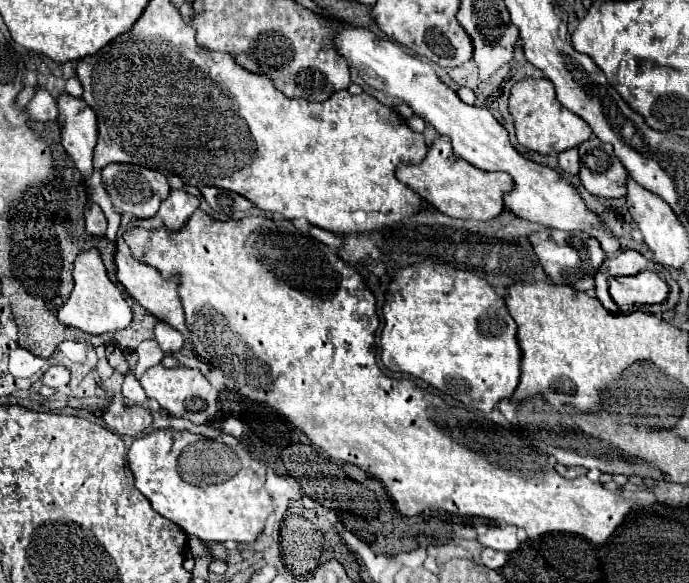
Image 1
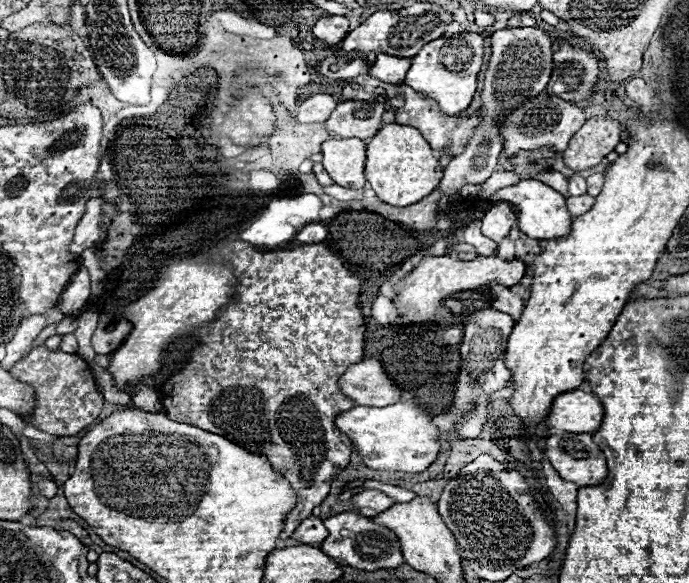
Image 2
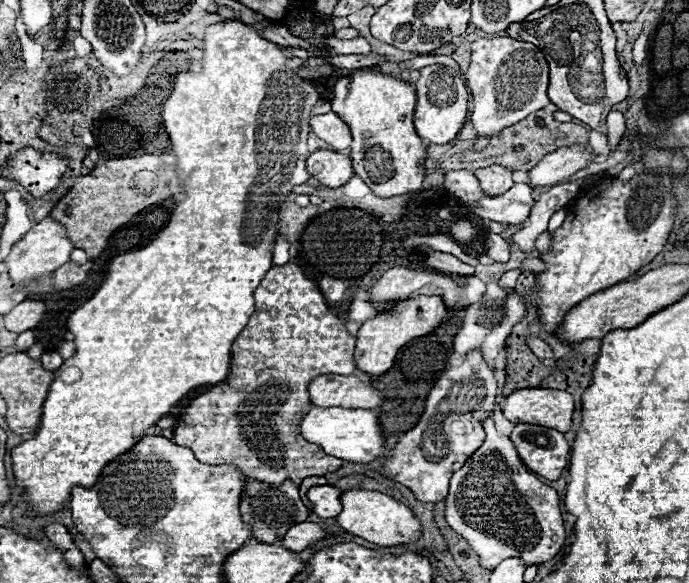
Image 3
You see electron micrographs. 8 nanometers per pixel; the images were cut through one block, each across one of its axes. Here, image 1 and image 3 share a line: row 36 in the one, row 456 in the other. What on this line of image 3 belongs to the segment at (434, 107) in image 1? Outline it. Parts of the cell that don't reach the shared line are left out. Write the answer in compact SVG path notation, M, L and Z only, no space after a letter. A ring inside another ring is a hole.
M312 406L312 410L302 418L302 436L308 442L318 444L326 454L354 464L368 464L376 460L386 446L378 412L362 410L362 408L354 410L354 408L340 408L340 406L334 408Z

